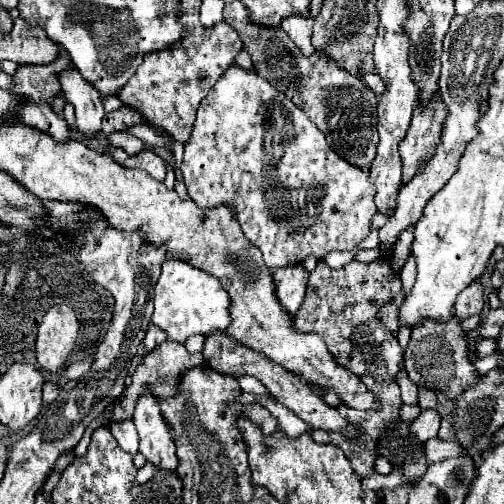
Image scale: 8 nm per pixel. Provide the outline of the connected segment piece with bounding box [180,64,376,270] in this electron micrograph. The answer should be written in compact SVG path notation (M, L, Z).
M238 64L228 66L228 70L220 76L220 80L212 86L212 90L206 94L206 98L200 102L200 108L196 112L196 120L194 120L194 128L190 134L190 140L186 142L186 150L184 150L184 162L180 166L182 176L184 176L184 184L188 188L190 198L200 206L200 208L212 208L212 206L220 206L226 202L232 202L236 206L238 212L238 222L242 226L244 236L256 246L260 248L264 262L268 268L276 270L282 266L294 266L296 262L303 261L309 256L317 259L323 259L334 252L334 250L346 250L346 248L356 248L368 234L372 228L372 218L376 214L376 204L374 204L374 186L370 182L368 170L366 168L356 168L350 162L346 162L344 158L340 158L324 140L324 134L308 120L308 116L296 106L292 104L292 100L288 100L282 92L278 92L276 88L272 88L272 84L268 84L268 80L264 80L256 70L244 70Z

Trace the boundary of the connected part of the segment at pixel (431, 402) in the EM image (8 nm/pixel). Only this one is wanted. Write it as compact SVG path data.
M420 388L418 390L418 406L424 408L434 408L436 406L436 392L428 390L428 388Z

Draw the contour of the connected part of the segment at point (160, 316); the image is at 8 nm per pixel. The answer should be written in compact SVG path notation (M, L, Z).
M170 256L162 264L162 274L154 288L152 322L166 330L168 340L184 344L186 338L194 334L210 334L214 330L224 332L232 322L230 304L232 300L216 276L190 264L190 260Z

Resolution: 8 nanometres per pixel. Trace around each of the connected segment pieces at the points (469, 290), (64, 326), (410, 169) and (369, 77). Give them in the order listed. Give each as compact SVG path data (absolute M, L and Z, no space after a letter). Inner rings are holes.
M480 282L468 284L456 298L454 304L454 314L460 316L462 320L472 316L472 314L480 314L484 308L484 290Z
M66 304L52 306L38 328L36 338L38 364L50 374L58 374L64 368L64 362L68 360L70 352L74 350L76 336L78 320L74 316L74 310Z
M432 94L428 102L418 100L406 136L400 142L400 156L404 162L404 184L418 172L422 158L432 154L434 144L440 140L442 124L448 114L440 94Z
M366 72L362 80L364 80L366 86L368 86L372 92L376 92L376 94L384 90L384 82L380 80L380 76L376 76L376 72Z

